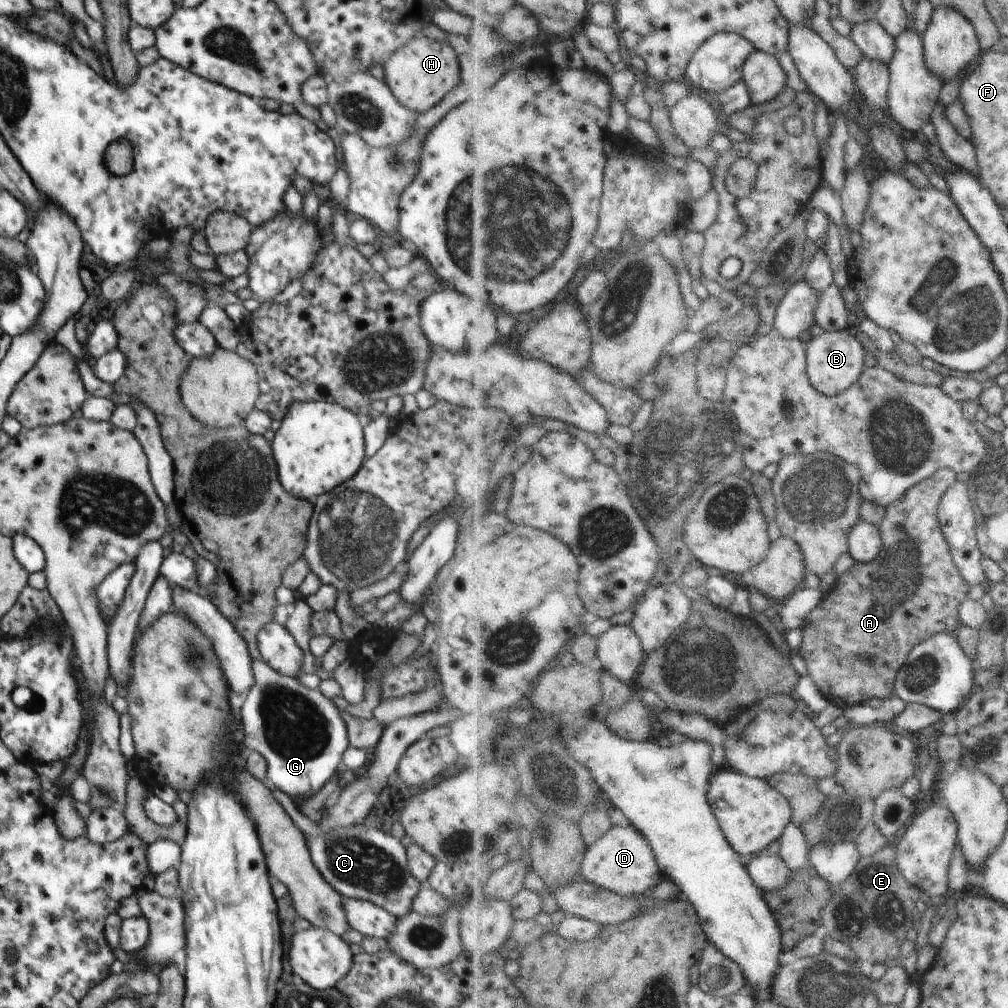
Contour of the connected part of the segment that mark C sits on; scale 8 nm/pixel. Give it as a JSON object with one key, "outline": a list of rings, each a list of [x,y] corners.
{"outline":[[[278,788],[272,789],[272,795],[303,832],[313,863],[334,890],[344,897],[373,902],[398,919],[412,913],[413,900],[423,884],[411,873],[407,848],[400,839],[388,836],[382,830],[367,828],[363,823],[324,833],[316,824],[315,818],[303,815],[290,796],[280,792]]]}

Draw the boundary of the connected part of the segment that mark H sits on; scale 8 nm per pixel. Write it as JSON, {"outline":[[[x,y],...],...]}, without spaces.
{"outline":[[[425,35],[416,36],[382,64],[384,82],[402,106],[415,113],[426,112],[442,101],[457,84],[460,84],[459,47],[456,41],[447,43]]]}

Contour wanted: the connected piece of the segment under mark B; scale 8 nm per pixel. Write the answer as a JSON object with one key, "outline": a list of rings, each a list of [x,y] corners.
{"outline":[[[849,329],[836,332],[825,332],[810,342],[807,350],[809,360],[809,377],[812,384],[829,397],[838,397],[847,393],[862,377],[867,369],[864,366],[866,351],[869,347],[864,337],[850,334]]]}

